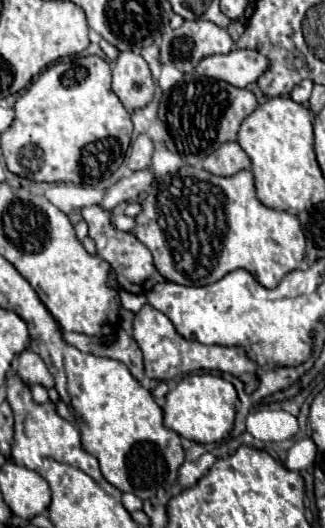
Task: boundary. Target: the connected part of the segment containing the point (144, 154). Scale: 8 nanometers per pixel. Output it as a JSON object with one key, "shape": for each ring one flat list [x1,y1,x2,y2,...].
{"shape":[[139,135,139,137,133,141,133,147,131,147,129,169,131,169,131,171,139,171,139,169,149,167,151,157,153,157,153,143,149,141,147,135]]}

